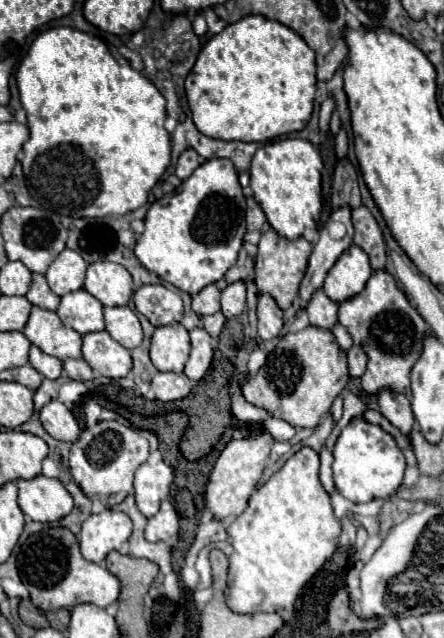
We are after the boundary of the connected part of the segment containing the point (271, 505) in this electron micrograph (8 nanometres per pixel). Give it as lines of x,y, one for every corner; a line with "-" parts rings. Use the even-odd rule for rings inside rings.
311,448
295,452
263,486
251,494
247,510
231,522
227,534
233,544
233,554
229,556
227,606
237,614
291,612
303,586
337,550
337,538
341,534
341,524
333,516
331,500
319,482
317,452

